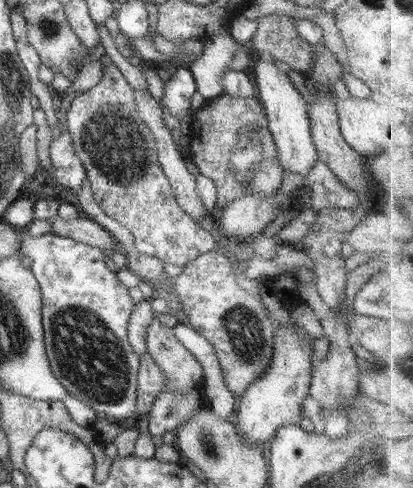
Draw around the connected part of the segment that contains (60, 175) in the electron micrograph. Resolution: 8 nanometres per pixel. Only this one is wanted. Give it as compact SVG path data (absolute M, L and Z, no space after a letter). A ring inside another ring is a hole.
M67 129L65 133L59 134L51 139L49 158L55 168L55 176L61 187L67 187L74 191L83 187L87 180L85 167L81 164L79 157L75 154L73 139Z

